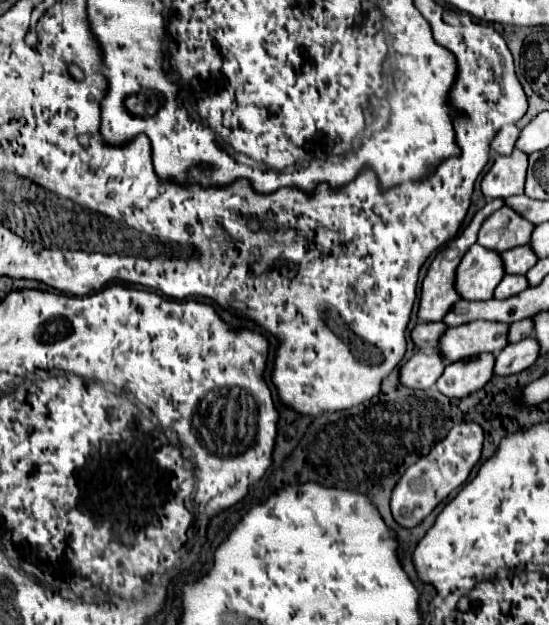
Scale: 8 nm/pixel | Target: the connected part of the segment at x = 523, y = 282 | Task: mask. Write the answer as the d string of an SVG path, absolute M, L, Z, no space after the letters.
M506 274L502 278L502 282L496 286L496 292L494 292L494 298L510 298L510 296L516 296L518 292L526 290L528 288L528 280L526 276L522 274Z

